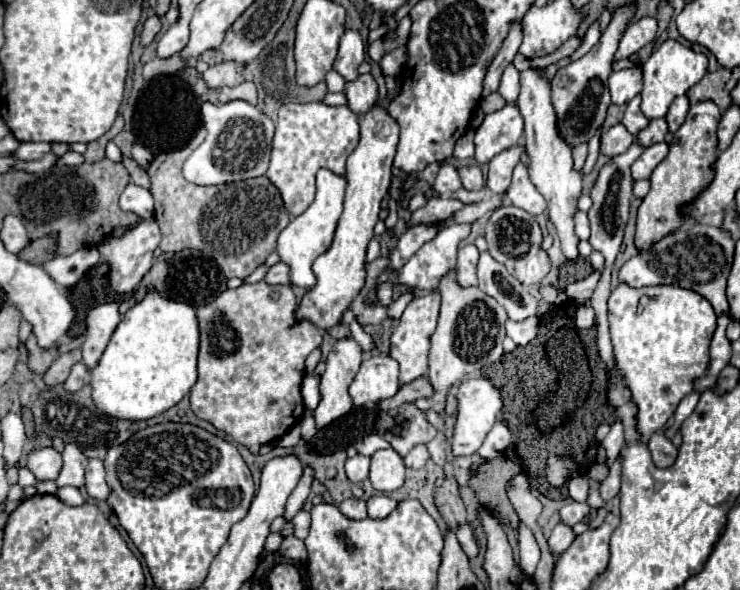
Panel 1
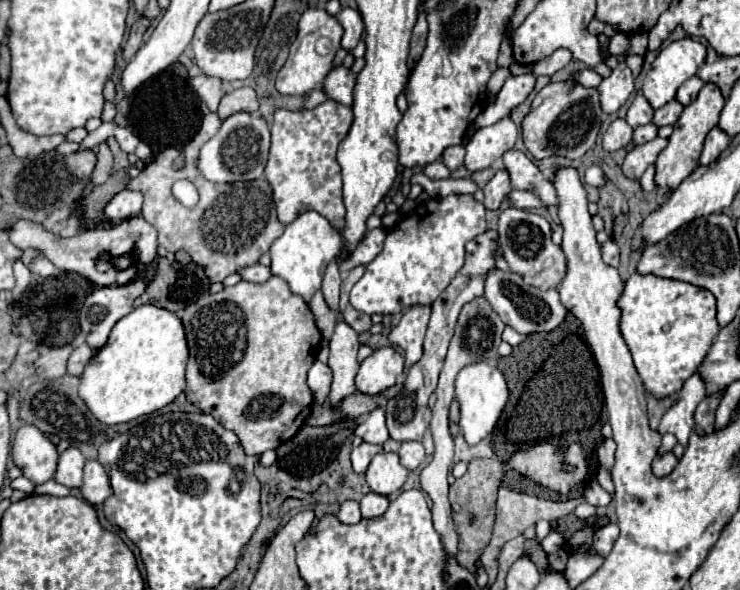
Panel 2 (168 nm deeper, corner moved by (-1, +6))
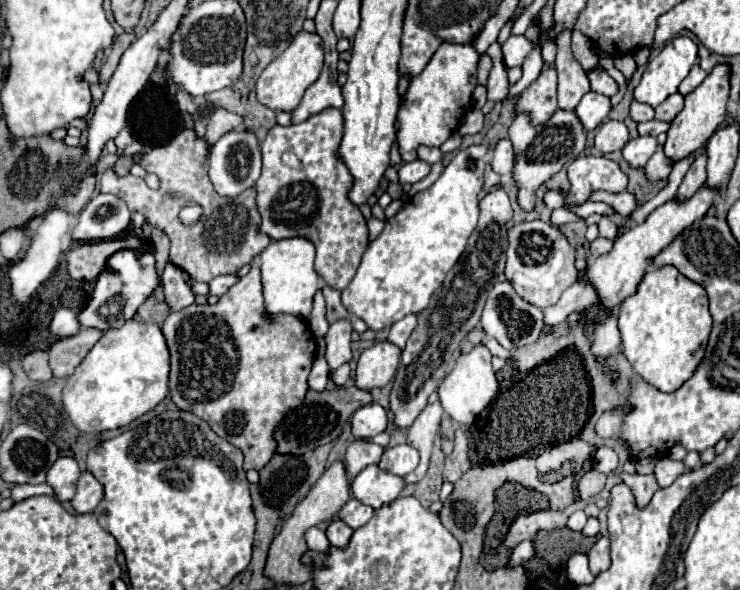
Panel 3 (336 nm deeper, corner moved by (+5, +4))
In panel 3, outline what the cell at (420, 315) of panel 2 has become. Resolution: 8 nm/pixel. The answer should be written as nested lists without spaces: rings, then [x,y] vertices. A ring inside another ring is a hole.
[[[409,314],[409,316],[401,318],[399,322],[395,322],[395,324],[391,326],[387,340],[393,342],[393,344],[399,346],[399,348],[405,348],[405,342],[407,342],[407,338],[411,336],[411,332],[413,332],[415,326],[417,326],[417,316],[415,316],[415,314]]]

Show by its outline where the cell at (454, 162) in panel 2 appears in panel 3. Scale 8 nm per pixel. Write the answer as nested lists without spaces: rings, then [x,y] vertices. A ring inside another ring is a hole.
[[[429,146],[417,148],[417,156],[419,156],[419,160],[423,160],[427,164],[435,164],[435,162],[439,162],[443,158],[443,154],[441,154],[439,148],[429,148]]]

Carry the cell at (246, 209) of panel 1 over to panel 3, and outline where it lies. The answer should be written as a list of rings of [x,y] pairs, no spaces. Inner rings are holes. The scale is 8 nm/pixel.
[[[181,130],[169,144],[157,146],[145,154],[139,164],[147,172],[159,176],[161,186],[157,190],[151,190],[145,180],[133,174],[117,176],[113,170],[107,170],[99,182],[101,192],[125,200],[131,212],[141,212],[151,226],[157,226],[165,232],[171,240],[171,262],[199,282],[211,282],[215,276],[235,274],[241,266],[251,264],[251,260],[259,256],[271,242],[269,236],[259,232],[261,216],[255,204],[255,188],[249,188],[231,200],[215,192],[207,176],[209,158],[203,152],[207,148],[207,142],[197,138],[193,130]],[[185,202],[197,202],[205,208],[205,218],[201,218],[199,224],[183,226],[179,222],[179,210]]]

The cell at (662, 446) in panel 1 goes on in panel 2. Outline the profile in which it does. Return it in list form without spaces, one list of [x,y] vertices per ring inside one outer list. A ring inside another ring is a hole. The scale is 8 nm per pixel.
[[[673,452],[657,454],[653,460],[653,474],[655,476],[667,476],[675,466],[677,466],[677,458]]]

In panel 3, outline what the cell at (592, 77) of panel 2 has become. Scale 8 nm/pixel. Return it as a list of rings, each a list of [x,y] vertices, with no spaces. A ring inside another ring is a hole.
[[[571,30],[557,36],[557,50],[555,68],[559,74],[559,108],[573,110],[589,92],[589,80],[581,64],[571,54]]]

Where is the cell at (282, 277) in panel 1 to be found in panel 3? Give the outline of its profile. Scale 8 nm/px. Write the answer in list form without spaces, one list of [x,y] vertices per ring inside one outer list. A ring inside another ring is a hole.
[[[229,274],[229,276],[217,276],[209,282],[209,296],[223,296],[239,278]]]

